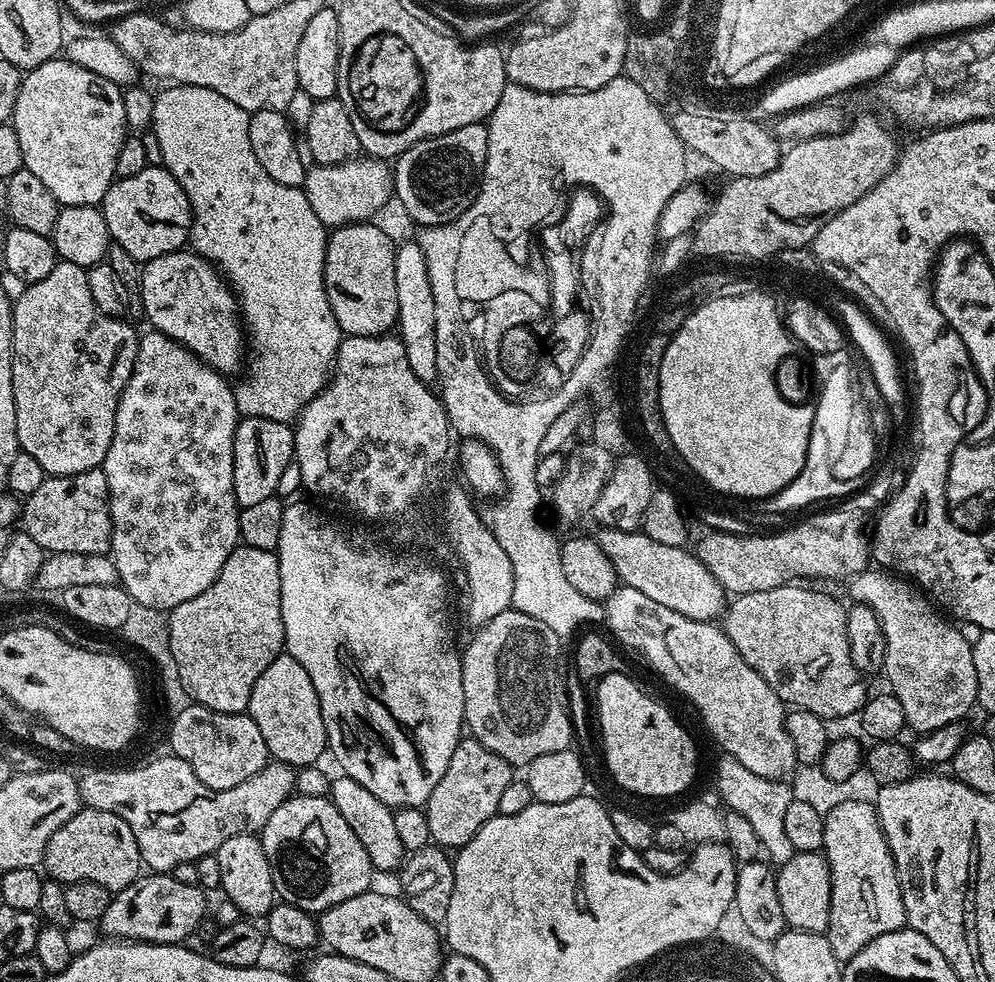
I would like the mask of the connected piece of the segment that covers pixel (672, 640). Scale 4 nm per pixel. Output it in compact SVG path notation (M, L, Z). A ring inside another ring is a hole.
M619 585L605 600L604 607L608 626L617 638L638 649L651 668L668 685L690 700L725 755L732 756L746 770L758 774L759 777L784 780L792 774L798 761L794 744L784 724L786 706L774 694L774 690L770 689L766 680L738 654L737 648L719 625L711 621L688 618L628 585Z

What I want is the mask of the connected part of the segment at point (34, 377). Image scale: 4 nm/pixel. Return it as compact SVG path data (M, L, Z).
M57 259L54 270L46 274L38 282L27 285L20 297L15 297L12 305L12 385L14 386L14 402L16 403L16 429L20 451L30 454L42 466L48 476L73 476L82 474L91 468L103 465L106 450L110 450L110 442L114 438L114 422L118 414L118 402L122 398L122 390L126 382L130 382L130 374L134 370L134 362L138 354L140 336L128 320L120 316L107 316L94 304L87 281L88 269L74 266L74 262Z

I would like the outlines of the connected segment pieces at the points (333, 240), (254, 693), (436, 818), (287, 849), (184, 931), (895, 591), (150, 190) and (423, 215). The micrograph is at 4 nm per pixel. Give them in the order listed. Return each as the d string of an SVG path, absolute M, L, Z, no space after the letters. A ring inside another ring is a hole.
M372 222L358 224L345 224L342 228L331 229L326 250L326 263L324 264L324 285L326 294L330 298L330 310L334 310L334 318L338 318L338 326L344 336L382 336L391 333L397 327L399 318L397 283L395 282L395 254L397 245L386 234L378 230L378 226Z
M281 654L262 670L254 690L250 690L247 715L258 726L262 738L266 738L266 750L275 763L289 764L297 770L315 765L328 748L326 722L322 722L322 706L310 682L310 674L298 666L293 656Z
M461 738L454 754L450 754L450 766L446 766L446 774L438 778L438 786L434 786L424 808L426 822L430 822L431 843L445 850L464 848L477 830L491 816L497 815L498 802L513 778L513 765L494 754L494 750L482 746L482 742L477 740Z
M293 794L270 814L270 822L266 822L259 837L270 862L277 897L283 903L319 914L373 887L370 854L366 854L362 842L346 826L346 818L338 814L328 796L306 798Z
M144 874L130 886L115 893L106 906L106 914L98 921L98 928L104 931L103 935L118 940L141 940L143 944L184 944L187 936L204 920L204 911L208 908L205 889L199 884L178 882L171 874Z
M884 570L872 571L858 573L847 581L846 586L855 603L870 606L874 614L878 614L886 638L883 675L900 676L904 684L916 684L909 692L899 693L902 708L906 710L907 727L913 728L913 733L923 734L930 730L938 730L938 726L960 722L971 708L977 707L979 682L971 654L972 645L966 642L966 638L962 638L959 627L947 615L941 614L933 607L929 597L919 587L913 586L899 575L889 574Z
M163 166L146 167L142 174L113 180L104 195L102 211L111 242L122 246L138 262L181 251L192 234L192 207L186 192Z
M483 123L458 126L446 134L438 134L429 140L407 148L394 160L394 196L401 200L410 218L417 225L433 228L439 224L454 222L474 202L480 193L480 181L484 179L486 154L488 153L488 129Z

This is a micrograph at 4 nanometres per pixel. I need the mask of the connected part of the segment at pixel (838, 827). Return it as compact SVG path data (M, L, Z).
M866 801L842 802L830 810L824 818L824 846L823 854L830 866L830 922L826 933L830 942L830 950L840 961L846 962L862 950L874 938L882 934L890 934L894 930L905 927L906 910L902 902L902 890L896 873L896 863L892 851L884 837L880 819L876 813L875 803Z

